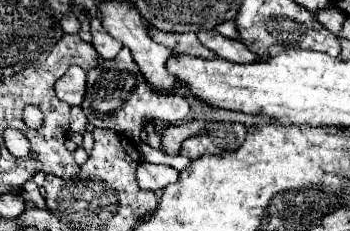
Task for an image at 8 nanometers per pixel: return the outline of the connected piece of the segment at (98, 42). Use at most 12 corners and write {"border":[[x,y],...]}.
{"border":[[98,17],[90,33],[102,59],[114,59],[122,45],[106,33]]}

